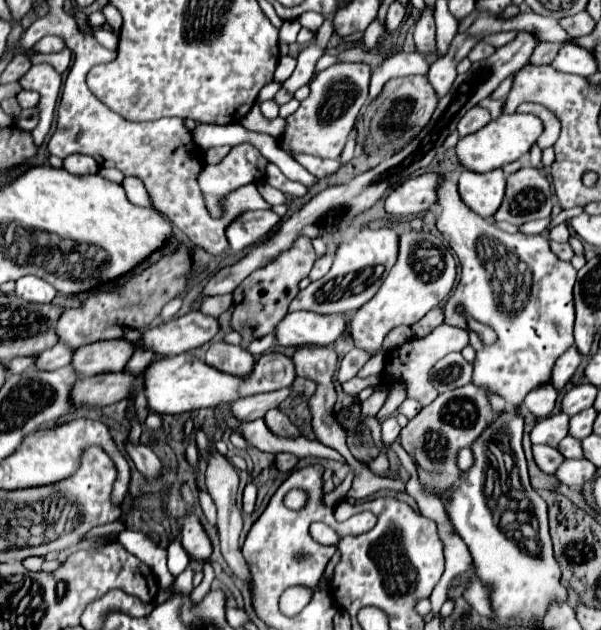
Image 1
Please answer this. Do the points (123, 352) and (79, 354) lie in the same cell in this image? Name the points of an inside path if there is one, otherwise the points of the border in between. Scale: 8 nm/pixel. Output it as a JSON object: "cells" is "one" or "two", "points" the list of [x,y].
{"cells":"one","points":[[101,350]]}

